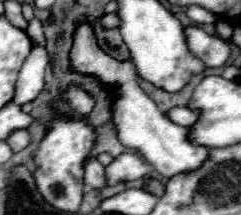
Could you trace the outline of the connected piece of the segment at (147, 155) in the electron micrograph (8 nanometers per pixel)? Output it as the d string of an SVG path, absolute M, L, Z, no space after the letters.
M84 23L76 29L70 59L78 71L96 75L102 83L118 85L118 89L114 91L114 105L112 105L114 123L118 129L118 139L122 141L124 147L138 151L160 175L170 179L170 177L180 175L180 173L198 171L198 167L202 167L202 163L206 163L206 159L210 155L210 147L202 147L202 145L192 143L190 141L190 129L172 123L168 119L168 115L164 115L156 107L156 103L140 89L140 85L136 81L134 63L132 61L118 61L114 55L110 55L96 41L92 27L88 23Z

